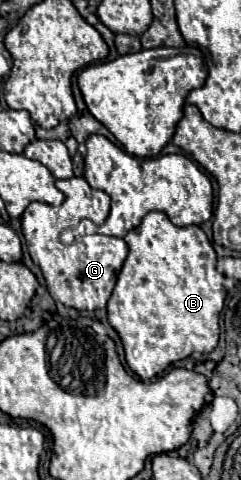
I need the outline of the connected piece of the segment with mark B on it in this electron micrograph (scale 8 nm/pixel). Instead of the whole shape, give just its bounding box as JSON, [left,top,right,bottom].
[107,212,225,380]

